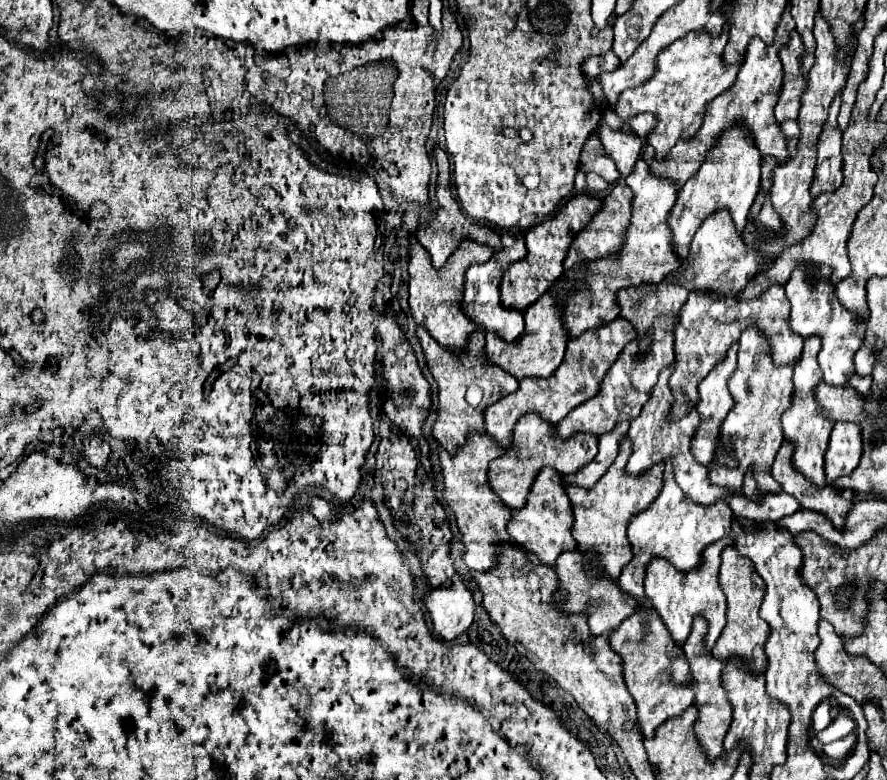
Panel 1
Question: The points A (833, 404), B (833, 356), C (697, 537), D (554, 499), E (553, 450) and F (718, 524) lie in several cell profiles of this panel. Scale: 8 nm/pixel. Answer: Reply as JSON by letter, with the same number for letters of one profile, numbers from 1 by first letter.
{"A":1,"B":2,"C":3,"D":4,"E":5,"F":3}

